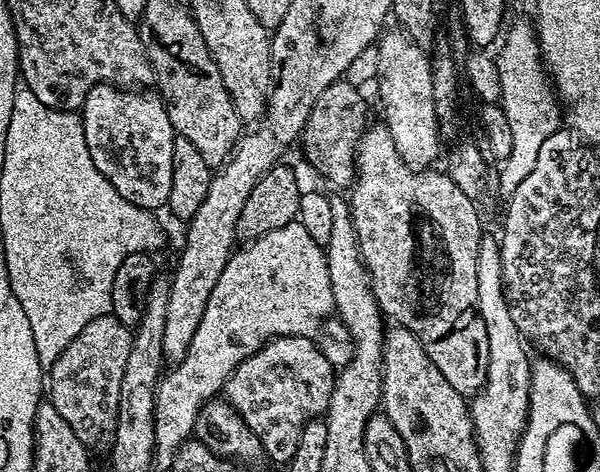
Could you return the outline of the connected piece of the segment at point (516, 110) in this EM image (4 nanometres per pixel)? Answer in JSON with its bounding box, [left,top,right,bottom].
[495,20,564,199]

